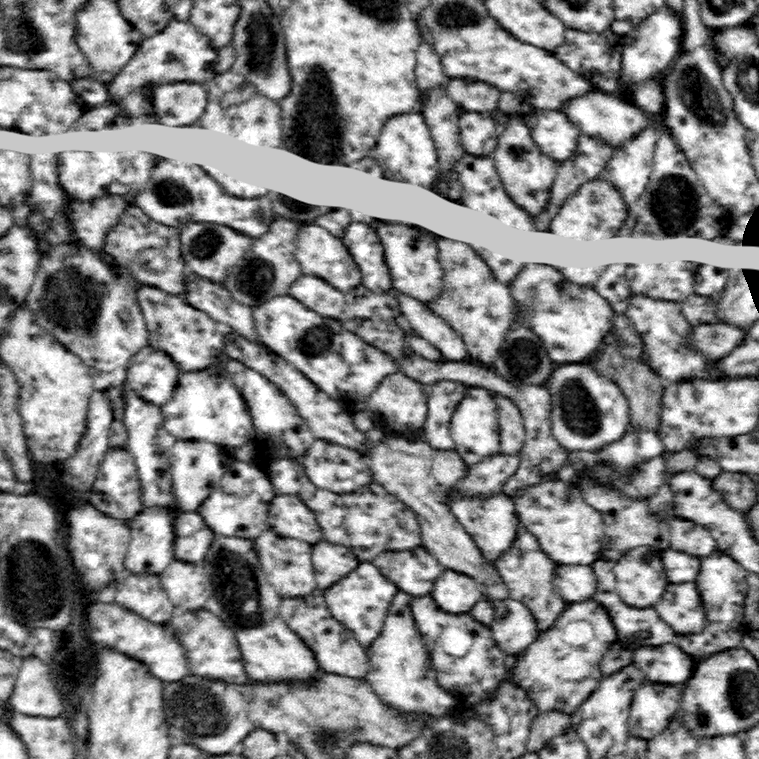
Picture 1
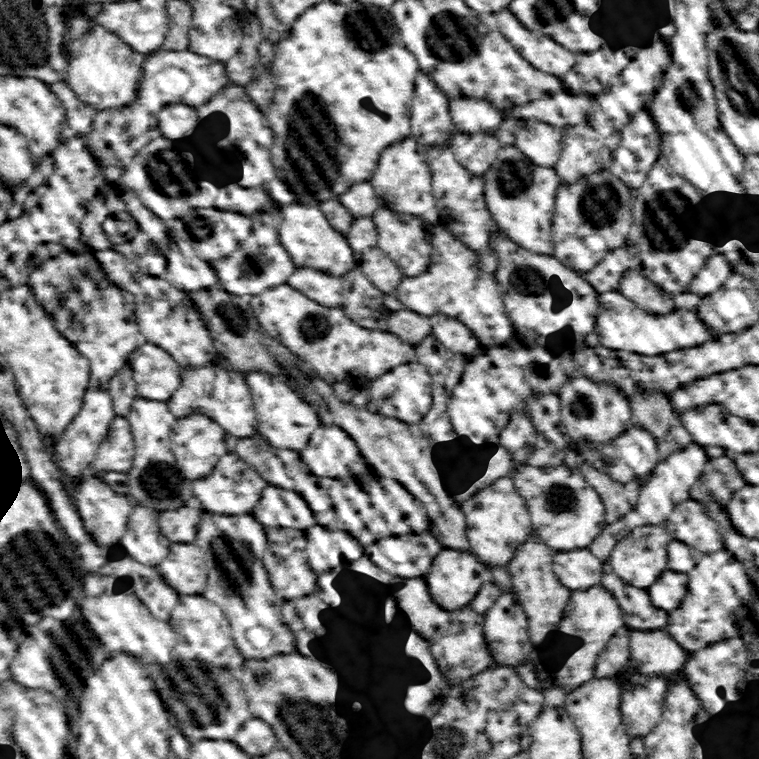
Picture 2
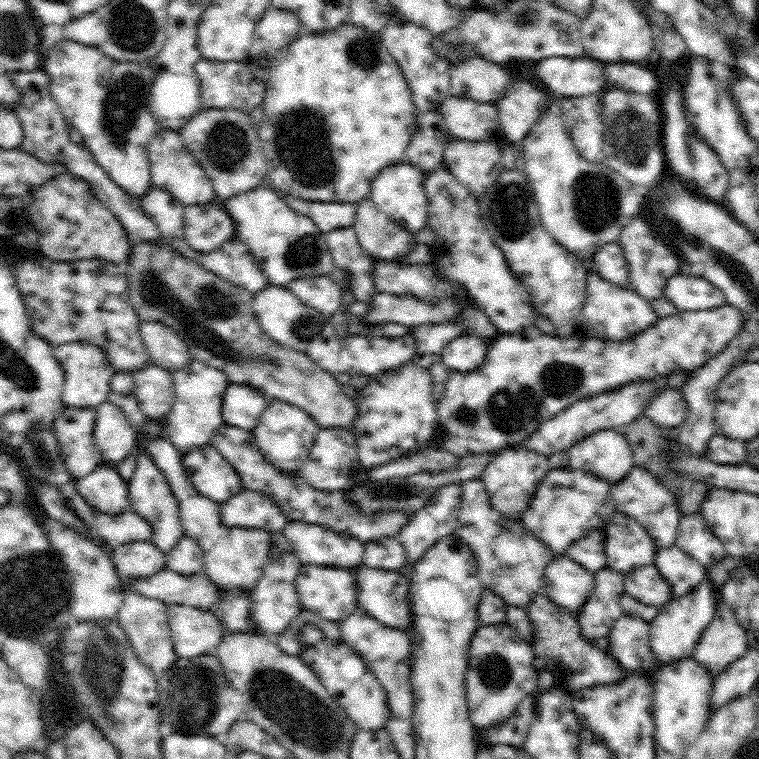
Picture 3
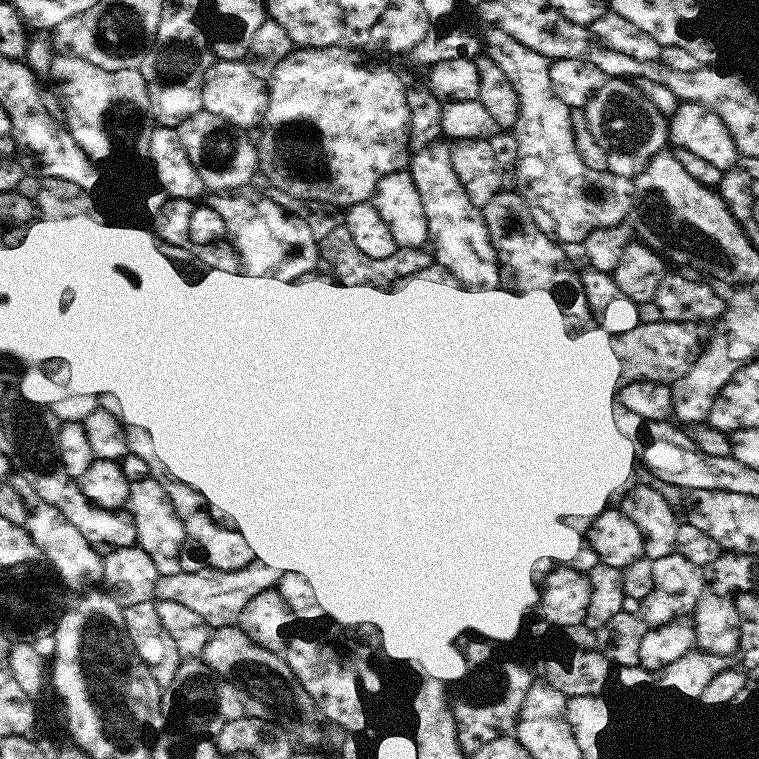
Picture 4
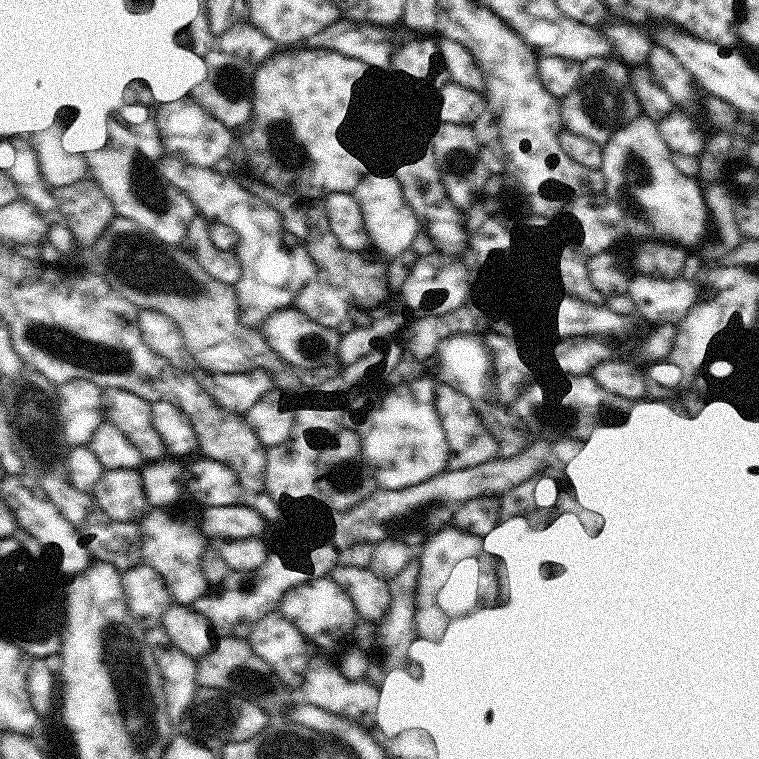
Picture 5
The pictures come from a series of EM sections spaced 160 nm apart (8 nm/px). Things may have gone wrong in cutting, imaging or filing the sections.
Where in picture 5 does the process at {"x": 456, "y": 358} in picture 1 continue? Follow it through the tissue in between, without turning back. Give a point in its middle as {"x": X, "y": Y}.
{"x": 464, "y": 361}

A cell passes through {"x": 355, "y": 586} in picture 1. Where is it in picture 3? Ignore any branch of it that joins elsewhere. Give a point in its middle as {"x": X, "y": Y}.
{"x": 331, "y": 592}

